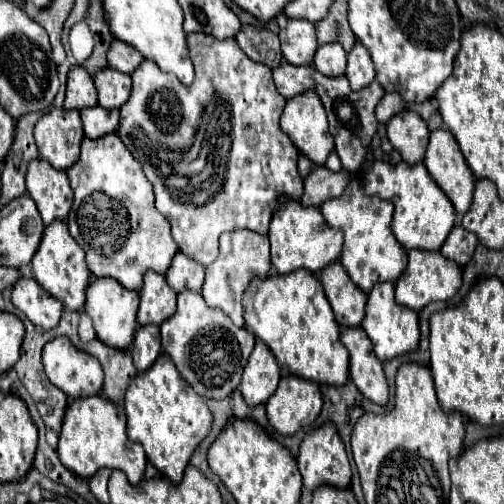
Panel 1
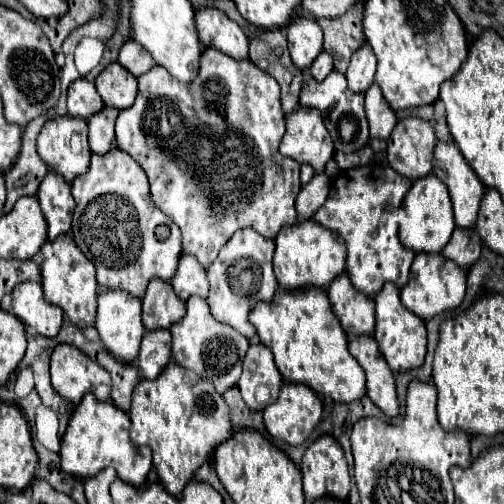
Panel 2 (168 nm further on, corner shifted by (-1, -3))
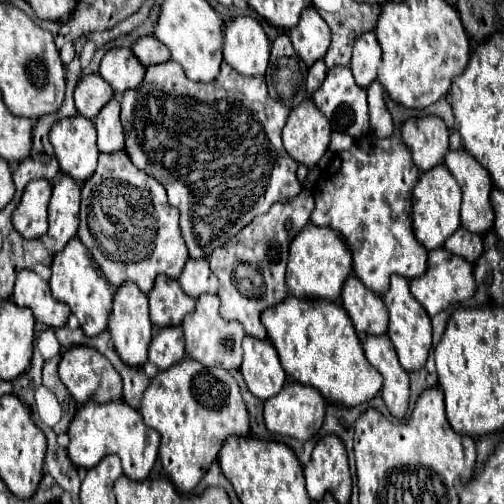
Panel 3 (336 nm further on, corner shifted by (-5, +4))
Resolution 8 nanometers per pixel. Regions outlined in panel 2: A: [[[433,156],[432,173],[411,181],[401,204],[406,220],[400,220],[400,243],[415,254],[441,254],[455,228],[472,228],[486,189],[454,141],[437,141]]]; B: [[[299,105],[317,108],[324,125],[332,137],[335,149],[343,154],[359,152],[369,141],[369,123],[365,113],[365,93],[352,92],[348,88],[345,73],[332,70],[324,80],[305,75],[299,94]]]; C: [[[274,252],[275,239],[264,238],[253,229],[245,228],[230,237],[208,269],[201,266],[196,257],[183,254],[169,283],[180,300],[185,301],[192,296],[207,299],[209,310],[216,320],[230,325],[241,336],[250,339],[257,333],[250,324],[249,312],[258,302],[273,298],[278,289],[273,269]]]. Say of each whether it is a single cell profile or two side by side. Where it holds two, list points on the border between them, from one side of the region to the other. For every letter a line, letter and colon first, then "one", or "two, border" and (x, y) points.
A: two, border (432, 173), (447, 187), (454, 223), (457, 226)
B: one
C: two, border (207, 269), (208, 284), (207, 298)

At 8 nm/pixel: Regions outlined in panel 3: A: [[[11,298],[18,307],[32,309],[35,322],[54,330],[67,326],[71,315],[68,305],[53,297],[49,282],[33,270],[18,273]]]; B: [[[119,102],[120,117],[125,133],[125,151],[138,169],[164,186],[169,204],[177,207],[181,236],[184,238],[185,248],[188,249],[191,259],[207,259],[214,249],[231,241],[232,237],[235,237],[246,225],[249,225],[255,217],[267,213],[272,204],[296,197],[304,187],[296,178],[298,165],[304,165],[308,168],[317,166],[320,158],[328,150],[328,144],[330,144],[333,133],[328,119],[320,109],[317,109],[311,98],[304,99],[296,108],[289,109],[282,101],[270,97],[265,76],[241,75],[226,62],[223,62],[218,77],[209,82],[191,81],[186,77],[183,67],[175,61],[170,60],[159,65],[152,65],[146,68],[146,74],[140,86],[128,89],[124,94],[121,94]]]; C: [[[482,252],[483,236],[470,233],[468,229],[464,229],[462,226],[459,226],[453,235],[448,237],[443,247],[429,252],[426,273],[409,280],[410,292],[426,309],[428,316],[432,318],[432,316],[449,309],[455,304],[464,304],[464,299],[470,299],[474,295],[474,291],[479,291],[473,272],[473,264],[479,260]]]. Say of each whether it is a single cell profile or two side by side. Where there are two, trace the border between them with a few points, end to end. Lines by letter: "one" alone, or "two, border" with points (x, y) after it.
A: one
B: two, border (291, 109), (282, 127), (280, 137), (285, 152), (299, 164)
C: two, border (442, 248), (446, 248), (472, 264)

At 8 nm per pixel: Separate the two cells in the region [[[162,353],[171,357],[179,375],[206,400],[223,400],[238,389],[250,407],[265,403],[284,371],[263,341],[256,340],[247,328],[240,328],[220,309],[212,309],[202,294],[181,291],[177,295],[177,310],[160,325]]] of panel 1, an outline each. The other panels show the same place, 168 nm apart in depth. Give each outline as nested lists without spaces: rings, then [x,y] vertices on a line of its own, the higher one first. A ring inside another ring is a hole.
[[[181,291],[177,310],[160,325],[162,353],[171,357],[179,375],[206,400],[223,400],[238,389],[245,364],[255,346],[256,338],[247,328],[240,328],[220,309],[212,309],[202,294]]]
[[[256,340],[243,369],[238,390],[250,407],[261,405],[273,395],[283,375],[284,371],[273,352],[263,341]]]

